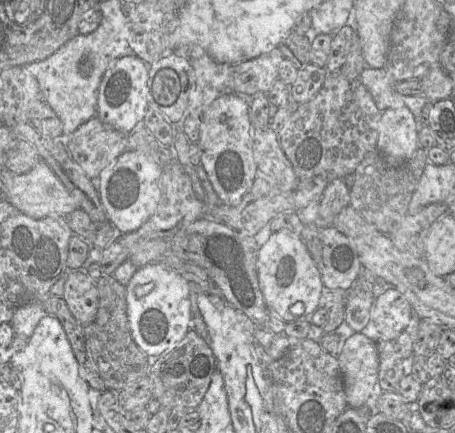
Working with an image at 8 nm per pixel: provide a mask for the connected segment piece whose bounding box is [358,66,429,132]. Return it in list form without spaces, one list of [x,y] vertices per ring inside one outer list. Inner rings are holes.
[[[365,67],[358,79],[371,93],[377,108],[388,109],[407,107],[416,120],[417,132],[424,126],[421,118],[423,107],[429,102],[424,95],[403,95],[395,91],[395,83],[385,68]]]

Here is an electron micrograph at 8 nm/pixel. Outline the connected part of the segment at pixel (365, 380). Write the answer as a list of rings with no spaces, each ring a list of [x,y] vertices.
[[[362,333],[349,337],[338,355],[349,407],[363,406],[378,382],[379,355],[376,342]]]

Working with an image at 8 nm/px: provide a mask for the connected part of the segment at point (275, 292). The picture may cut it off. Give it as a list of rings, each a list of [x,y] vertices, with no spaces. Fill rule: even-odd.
[[[290,231],[272,233],[268,241],[259,248],[256,262],[258,282],[268,311],[275,313],[284,322],[310,321],[310,317],[319,307],[319,301],[325,288],[321,273],[304,242]]]

